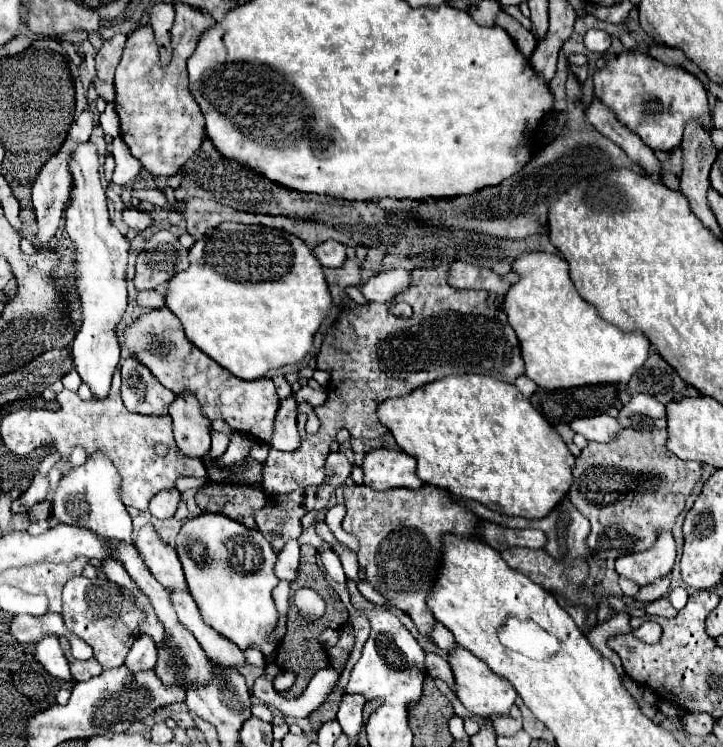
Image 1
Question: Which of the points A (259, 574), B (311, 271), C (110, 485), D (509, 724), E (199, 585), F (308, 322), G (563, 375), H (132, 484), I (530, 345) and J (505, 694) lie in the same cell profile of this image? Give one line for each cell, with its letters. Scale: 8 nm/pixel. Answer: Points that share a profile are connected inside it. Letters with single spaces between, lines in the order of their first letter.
A E
B F
C
D
G I
H
J

